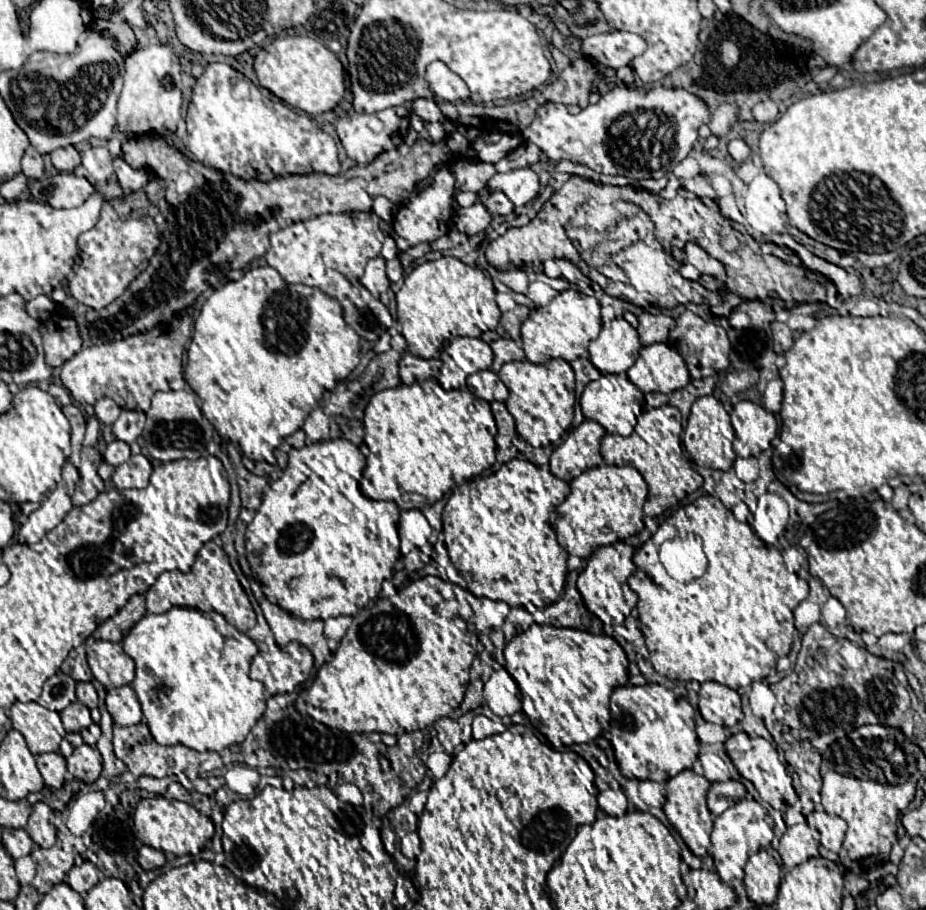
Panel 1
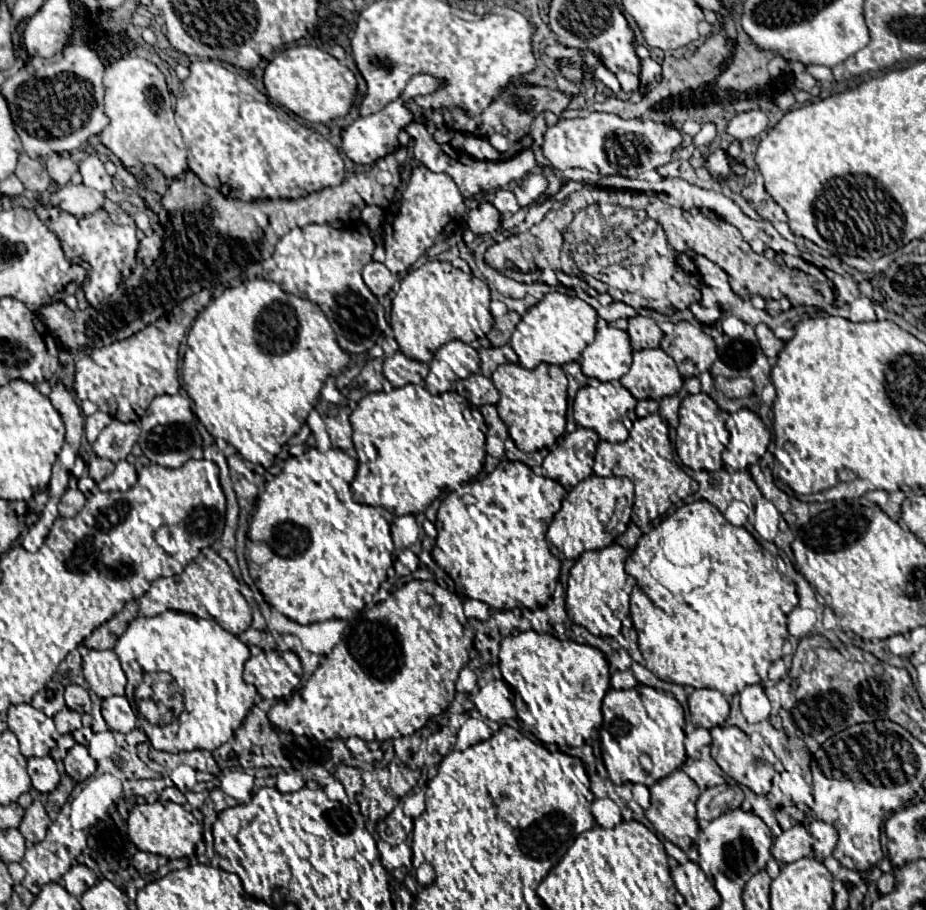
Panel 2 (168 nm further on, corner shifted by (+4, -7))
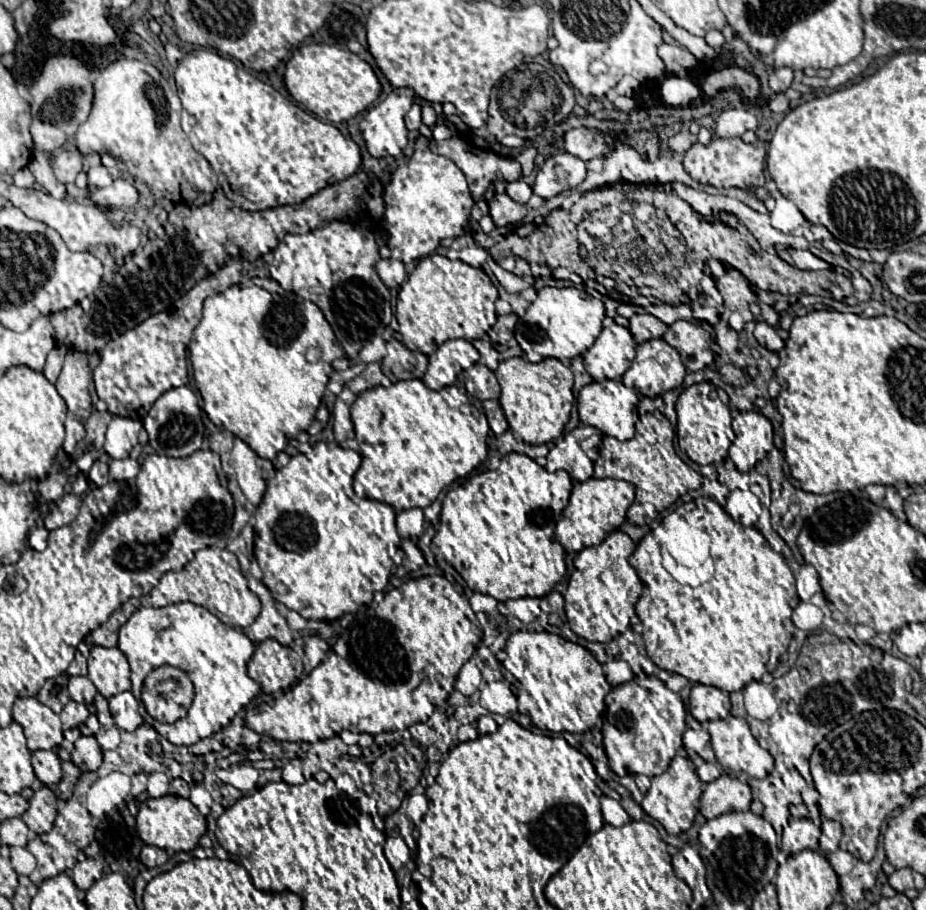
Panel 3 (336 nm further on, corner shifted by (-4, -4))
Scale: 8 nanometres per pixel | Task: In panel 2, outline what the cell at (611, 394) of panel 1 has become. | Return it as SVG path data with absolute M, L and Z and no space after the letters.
M592 380L592 384L578 390L574 398L574 420L582 428L594 430L600 440L606 442L624 442L628 438L628 426L626 418L630 418L630 412L636 408L637 400L620 384L620 382L600 382Z

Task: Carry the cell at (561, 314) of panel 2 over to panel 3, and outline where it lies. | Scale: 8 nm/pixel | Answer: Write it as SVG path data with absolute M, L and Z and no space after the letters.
M542 287L538 291L538 299L530 303L524 317L518 319L514 335L528 361L540 363L546 357L554 357L564 365L570 365L576 355L582 355L592 347L602 331L602 319L605 317L604 303L584 291L578 291L576 287Z

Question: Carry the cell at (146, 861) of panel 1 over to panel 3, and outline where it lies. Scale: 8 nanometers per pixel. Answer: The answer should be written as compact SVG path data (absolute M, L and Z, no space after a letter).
M144 845L140 852L140 861L148 868L163 865L168 860L165 850L155 846Z

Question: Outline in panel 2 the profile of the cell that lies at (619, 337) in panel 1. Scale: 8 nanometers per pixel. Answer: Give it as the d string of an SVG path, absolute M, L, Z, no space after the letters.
M614 326L600 328L596 340L582 352L582 372L602 382L622 378L632 364L630 336Z

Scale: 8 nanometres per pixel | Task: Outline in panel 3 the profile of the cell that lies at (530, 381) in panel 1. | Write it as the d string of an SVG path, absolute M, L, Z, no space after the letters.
M512 357L502 361L494 373L502 387L498 401L510 425L510 431L518 441L530 445L544 445L562 435L574 405L572 395L574 375L570 367L566 367L558 359L544 359L540 363L530 363L522 357Z

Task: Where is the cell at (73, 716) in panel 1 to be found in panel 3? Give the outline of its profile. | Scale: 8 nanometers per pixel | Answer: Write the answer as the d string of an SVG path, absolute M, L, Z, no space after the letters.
M68 701L68 703L66 703L66 707L64 707L64 709L62 709L62 713L60 713L62 727L64 727L64 729L80 727L80 725L86 721L86 717L88 717L88 715L90 715L90 713L88 713L86 705L76 703L76 701Z

